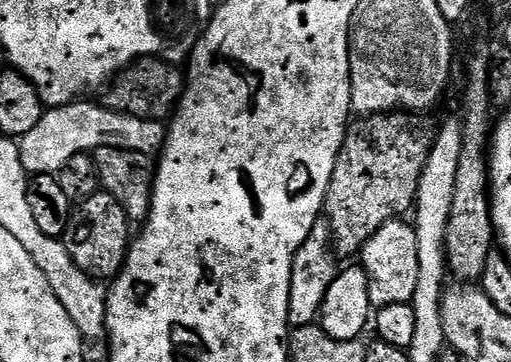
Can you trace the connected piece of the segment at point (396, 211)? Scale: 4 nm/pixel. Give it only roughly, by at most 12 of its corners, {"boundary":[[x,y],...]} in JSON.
{"boundary":[[418,115],[348,127],[322,211],[331,251],[414,209],[433,143]]}

